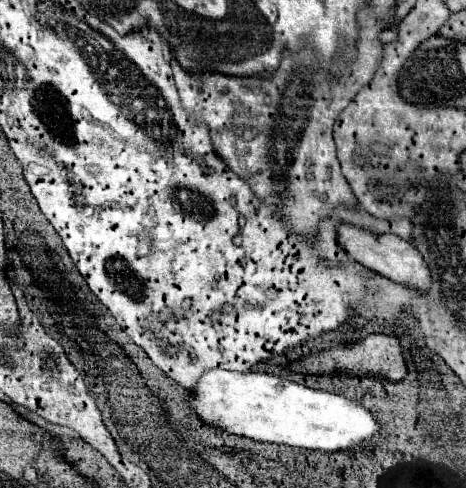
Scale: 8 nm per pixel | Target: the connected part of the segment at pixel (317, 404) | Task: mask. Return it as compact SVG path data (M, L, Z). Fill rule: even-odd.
M220 368L204 372L192 390L190 408L204 424L226 430L228 434L322 452L340 452L358 446L372 440L372 428L378 428L374 414L358 402L260 372L240 374Z

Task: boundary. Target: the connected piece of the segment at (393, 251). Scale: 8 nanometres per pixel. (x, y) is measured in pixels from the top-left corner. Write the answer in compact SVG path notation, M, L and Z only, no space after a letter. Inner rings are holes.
M338 226L336 228L336 238L338 238L338 244L340 248L356 262L360 262L362 266L394 280L394 282L400 282L400 284L406 284L406 286L412 286L412 288L420 288L420 290L428 290L430 286L430 270L422 258L422 254L418 254L418 250L408 242L408 240L402 240L398 238L396 234L376 234L376 232L370 232L370 230L364 230L364 228L358 228L358 226Z

